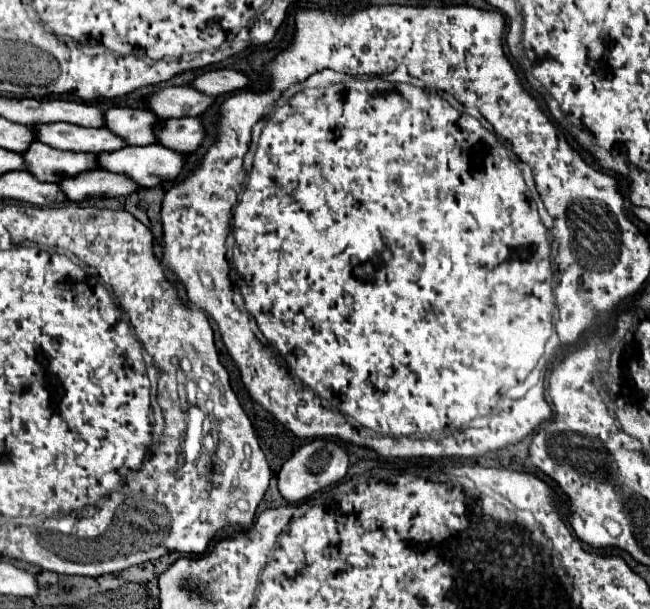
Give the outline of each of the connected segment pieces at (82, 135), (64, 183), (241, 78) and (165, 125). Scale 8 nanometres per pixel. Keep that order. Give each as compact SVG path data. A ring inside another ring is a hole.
M52 122L52 124L34 124L36 140L56 148L56 150L70 150L70 152L112 152L122 146L120 138L114 138L110 130L104 128L84 128L66 122Z
M86 170L76 176L62 176L58 186L72 202L82 202L94 196L126 196L138 188L130 178L106 170Z
M216 68L216 70L202 72L188 86L208 96L220 96L220 94L230 94L234 90L246 88L248 78L232 68Z
M198 118L158 120L154 126L156 140L174 152L194 152L204 138L204 126Z

